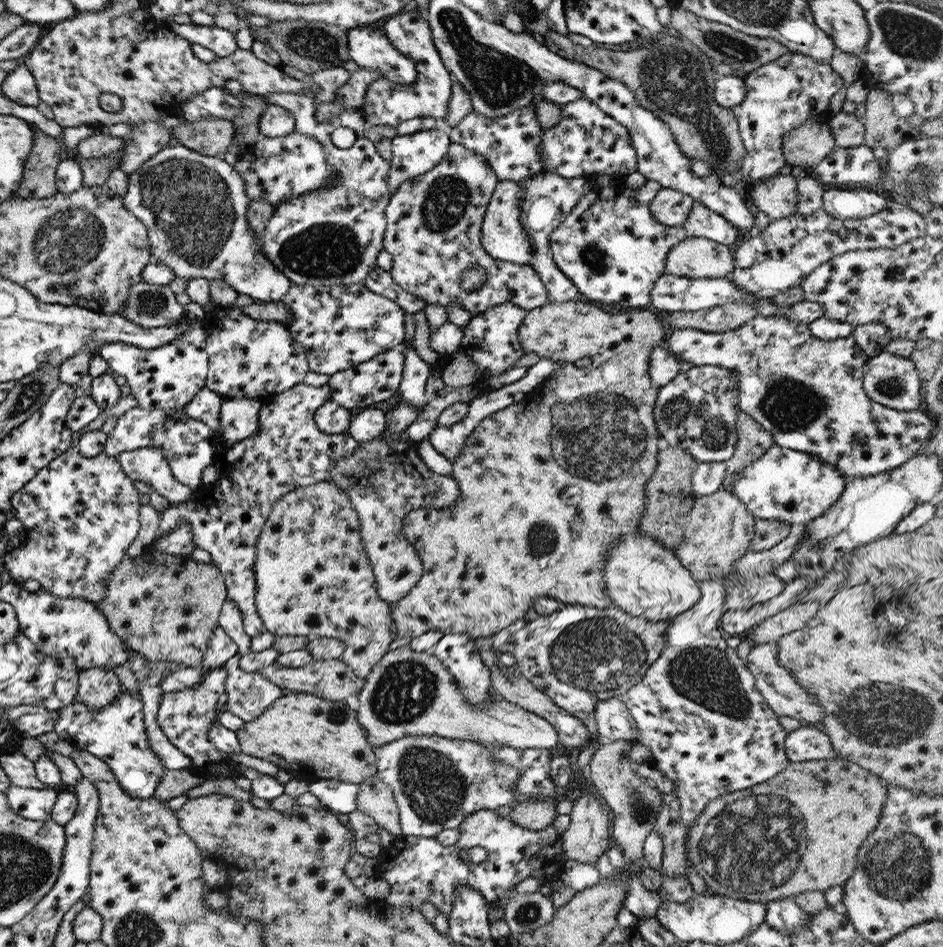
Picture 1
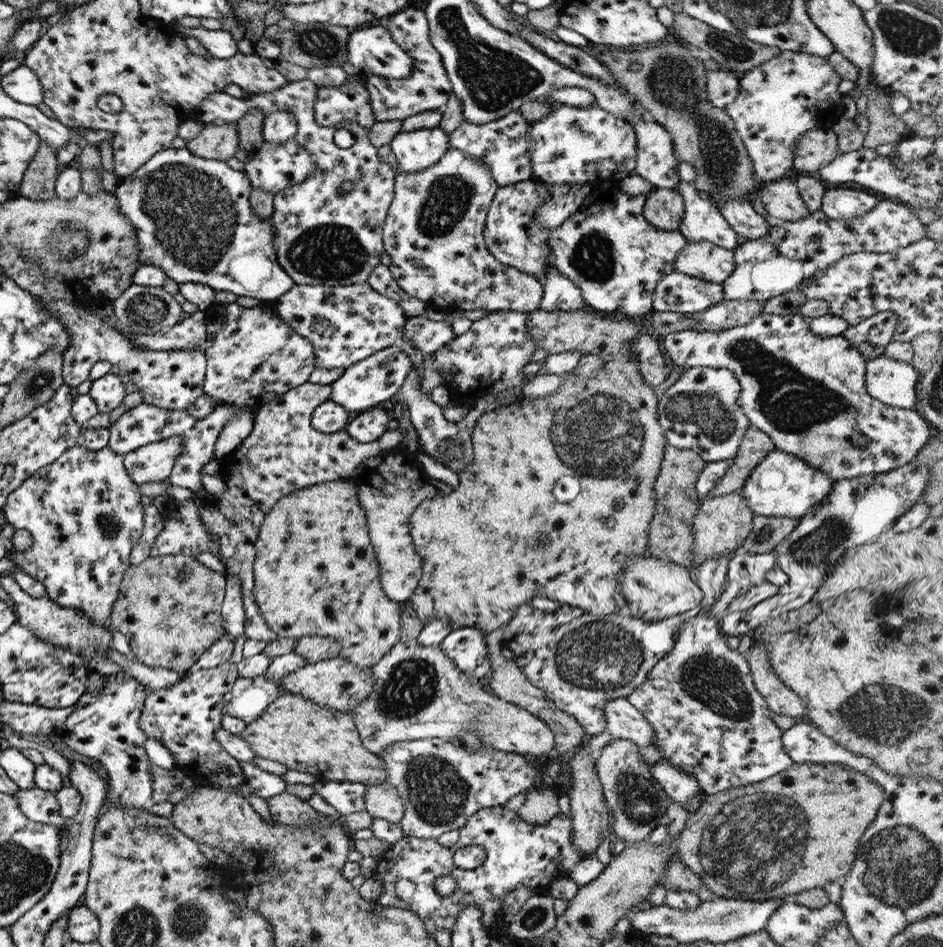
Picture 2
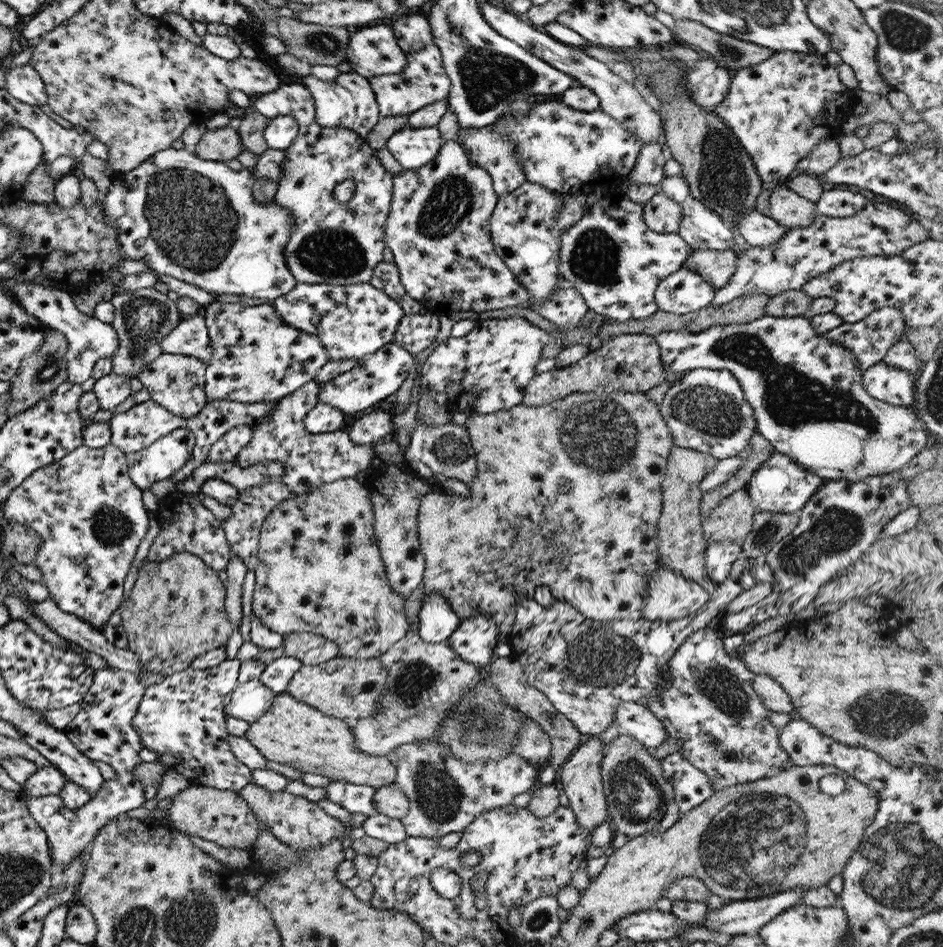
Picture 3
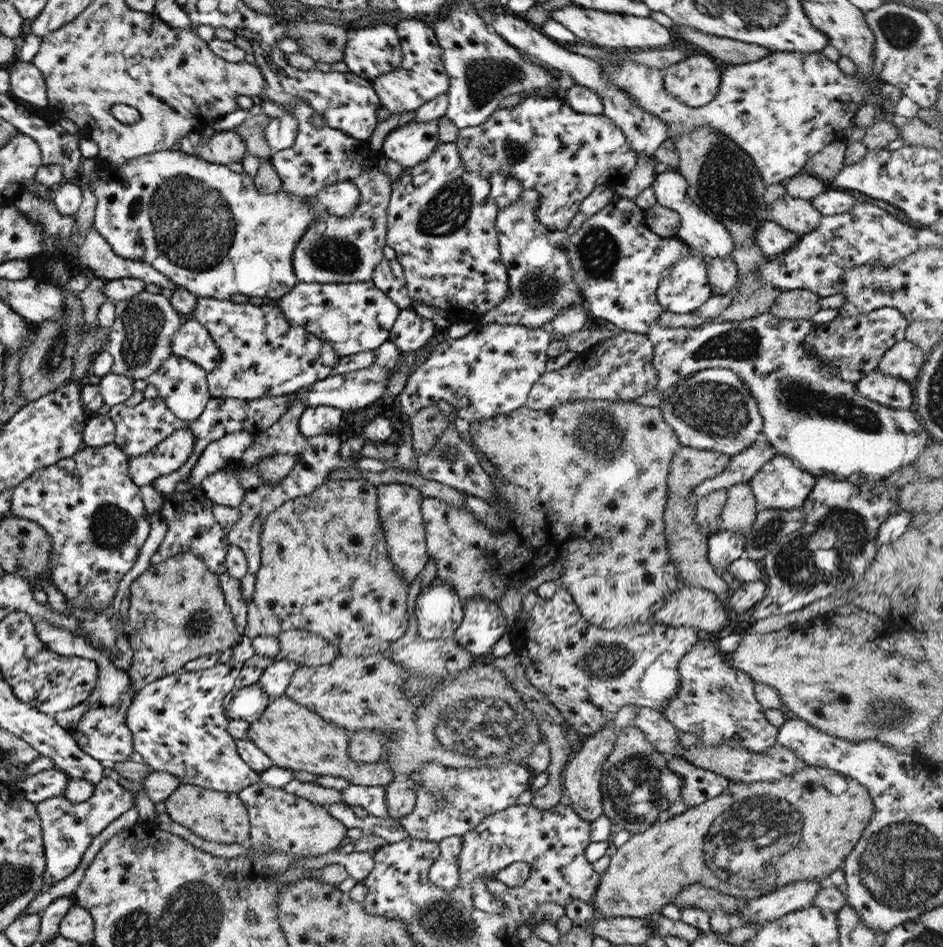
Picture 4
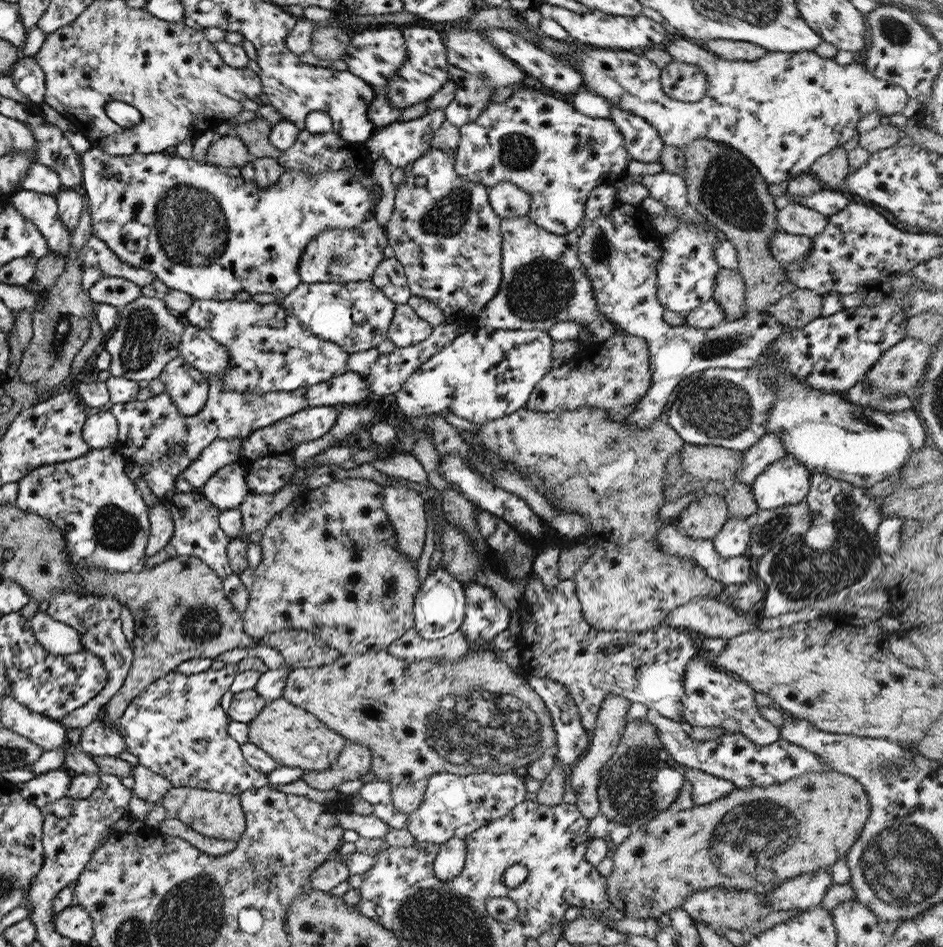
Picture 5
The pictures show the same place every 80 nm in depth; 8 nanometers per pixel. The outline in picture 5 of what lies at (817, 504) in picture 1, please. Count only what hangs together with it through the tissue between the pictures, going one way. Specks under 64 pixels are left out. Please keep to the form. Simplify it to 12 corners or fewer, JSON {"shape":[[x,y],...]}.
{"shape":[[785,456],[749,485],[758,511],[806,498],[809,471]]}

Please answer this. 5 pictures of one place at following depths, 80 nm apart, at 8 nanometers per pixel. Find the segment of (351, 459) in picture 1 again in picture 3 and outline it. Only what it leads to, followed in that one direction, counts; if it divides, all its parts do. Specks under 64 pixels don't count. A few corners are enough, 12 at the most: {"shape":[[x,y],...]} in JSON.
{"shape":[[369,465],[373,530],[389,586],[405,600],[425,570],[416,524],[431,479]]}

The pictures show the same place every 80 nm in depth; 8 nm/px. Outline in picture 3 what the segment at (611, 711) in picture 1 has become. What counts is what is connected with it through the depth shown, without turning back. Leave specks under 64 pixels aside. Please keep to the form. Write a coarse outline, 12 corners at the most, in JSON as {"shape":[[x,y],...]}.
{"shape":[[634,702],[613,713],[619,736],[650,750],[666,742],[661,722]]}

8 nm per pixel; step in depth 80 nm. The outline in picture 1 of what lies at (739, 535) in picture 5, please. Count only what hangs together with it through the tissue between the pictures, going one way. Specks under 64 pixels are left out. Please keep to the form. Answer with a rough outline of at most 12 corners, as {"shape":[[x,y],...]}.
{"shape":[[724,588],[670,619],[618,697],[686,828],[774,778],[787,733],[719,628]]}

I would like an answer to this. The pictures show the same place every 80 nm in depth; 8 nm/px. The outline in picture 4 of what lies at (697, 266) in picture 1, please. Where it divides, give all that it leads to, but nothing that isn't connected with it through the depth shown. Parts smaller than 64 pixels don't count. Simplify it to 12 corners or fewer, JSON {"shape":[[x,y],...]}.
{"shape":[[732,257],[703,258],[712,295],[735,289]]}

